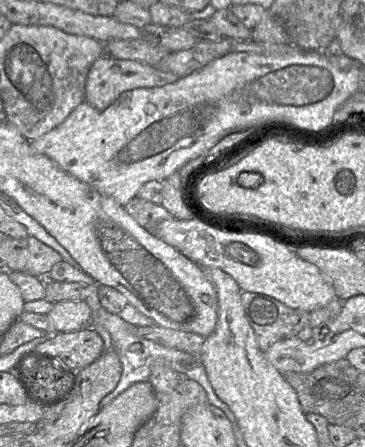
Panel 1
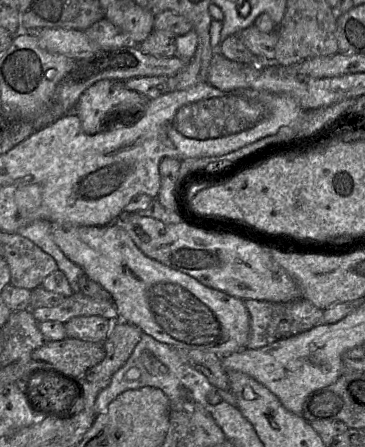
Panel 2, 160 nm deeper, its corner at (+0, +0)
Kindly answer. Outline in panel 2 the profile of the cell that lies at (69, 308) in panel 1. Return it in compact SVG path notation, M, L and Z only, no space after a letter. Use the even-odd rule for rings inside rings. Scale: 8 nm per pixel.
M93 315L74 317L63 324L67 337L104 342L115 322L116 320Z

